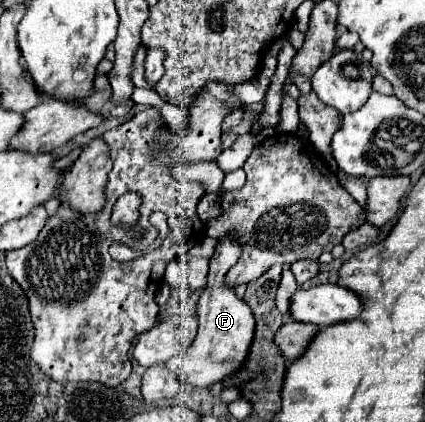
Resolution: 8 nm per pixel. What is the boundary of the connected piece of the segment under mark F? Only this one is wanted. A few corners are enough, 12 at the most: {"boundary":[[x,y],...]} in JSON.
{"boundary":[[219,237],[183,355],[187,383],[213,387],[247,361],[249,305],[223,281],[241,241]]}

